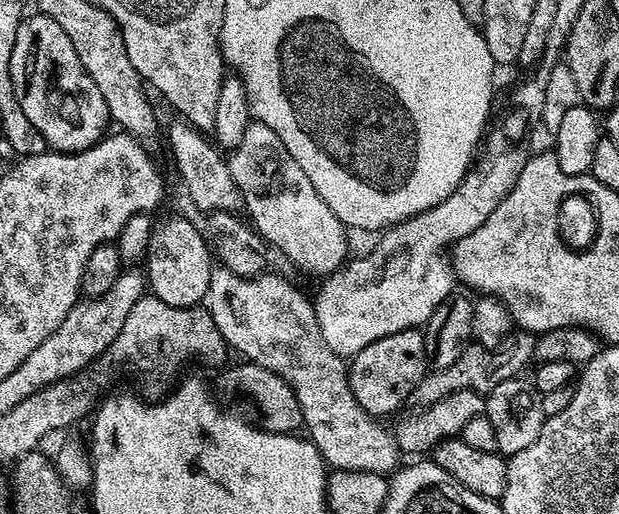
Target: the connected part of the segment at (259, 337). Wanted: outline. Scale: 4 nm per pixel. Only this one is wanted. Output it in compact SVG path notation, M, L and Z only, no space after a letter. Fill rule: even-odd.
M217 267L212 270L210 275L210 287L206 291L203 300L204 308L209 310L211 319L215 319L215 327L219 327L219 331L223 335L226 346L230 350L238 349L242 353L244 360L251 365L258 365L267 371L275 371L275 375L279 375L285 382L289 384L295 391L295 395L299 399L301 407L301 419L303 422L304 432L307 434L308 440L312 441L314 447L321 453L321 458L325 460L326 466L330 470L346 469L347 471L371 471L372 473L383 473L386 475L392 474L394 470L402 464L403 452L397 445L397 438L388 429L385 430L380 420L365 410L359 403L359 399L355 399L355 395L351 391L351 383L349 382L349 370L347 368L346 358L340 357L329 346L327 339L323 337L323 331L319 327L319 321L316 319L316 307L311 300L310 294L307 295L301 289L296 289L291 282L285 277L280 277L277 273L266 271L260 273L258 277L240 277L235 275L235 271L224 267Z

